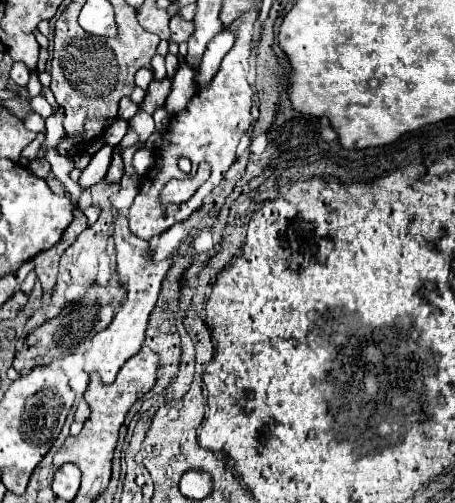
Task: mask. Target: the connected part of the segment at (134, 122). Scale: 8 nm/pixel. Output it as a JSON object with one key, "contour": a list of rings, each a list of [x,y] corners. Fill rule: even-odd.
{"contour":[[[141,110],[129,120],[129,124],[131,124],[131,130],[137,130],[137,132],[139,132],[139,142],[141,142],[141,144],[145,144],[147,138],[155,132],[153,116],[147,114],[147,112],[141,112]]]}

